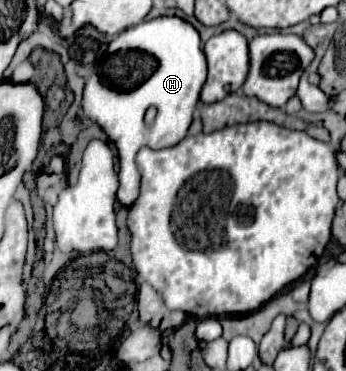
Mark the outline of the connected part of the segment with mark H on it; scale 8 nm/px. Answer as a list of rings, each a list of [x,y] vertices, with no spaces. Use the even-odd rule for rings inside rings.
[[[160,16],[160,18],[148,20],[148,22],[140,22],[138,26],[132,26],[130,30],[122,32],[116,40],[110,42],[106,66],[100,66],[100,70],[92,74],[88,84],[94,84],[94,86],[84,90],[82,112],[84,112],[86,118],[90,118],[98,126],[102,126],[106,130],[106,134],[110,136],[110,140],[118,148],[118,156],[120,156],[118,202],[124,208],[134,206],[134,202],[138,200],[138,190],[140,190],[140,178],[142,176],[140,176],[140,172],[136,168],[136,162],[134,162],[136,152],[142,146],[148,146],[152,150],[170,148],[170,146],[176,146],[186,136],[186,132],[190,128],[190,122],[192,122],[192,112],[198,104],[200,88],[204,86],[204,82],[206,82],[206,56],[202,52],[200,36],[194,30],[194,26],[190,26],[188,22],[184,22],[176,16]],[[112,72],[132,72],[132,74],[128,74],[126,80],[114,80]],[[148,106],[158,108],[158,116],[156,116],[152,128],[144,126],[144,112],[146,112]]]

